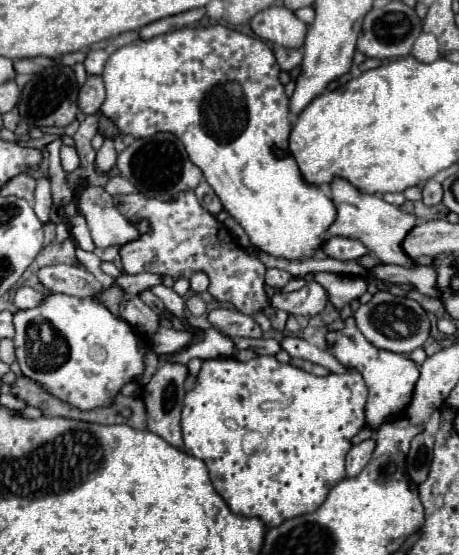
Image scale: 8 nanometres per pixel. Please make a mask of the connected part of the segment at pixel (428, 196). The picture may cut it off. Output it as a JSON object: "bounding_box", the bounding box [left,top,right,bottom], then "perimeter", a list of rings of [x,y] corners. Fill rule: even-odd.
{"bounding_box":[422,179,442,207],"perimeter":[[[428,179],[422,185],[422,203],[426,207],[432,207],[432,205],[438,205],[440,201],[442,201],[442,185],[434,179]]]}

